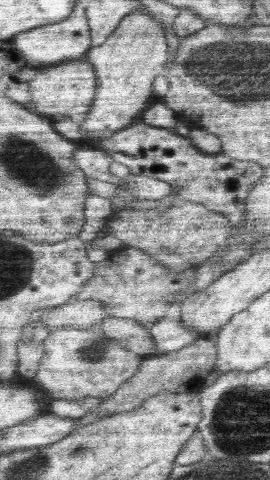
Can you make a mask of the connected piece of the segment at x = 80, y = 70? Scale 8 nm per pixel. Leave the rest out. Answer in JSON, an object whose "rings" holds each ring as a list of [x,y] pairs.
{"rings":[[[81,60],[83,63],[65,63],[57,67],[37,67],[37,72],[33,79],[28,81],[30,91],[30,103],[33,107],[27,107],[39,115],[47,117],[59,115],[60,117],[70,117],[75,113],[87,113],[91,107],[91,99],[94,98],[96,90],[96,75],[94,67],[89,61]]]}

